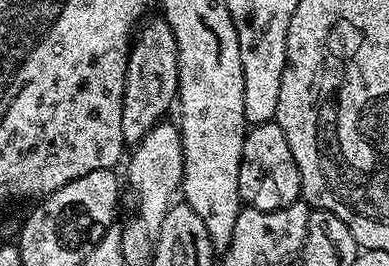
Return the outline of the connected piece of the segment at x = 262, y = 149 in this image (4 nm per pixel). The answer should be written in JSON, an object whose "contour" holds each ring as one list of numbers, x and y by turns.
{"contour":[[275,120,253,125,245,132,242,163,238,171,238,191,241,202,247,208,258,211,274,211,301,200,298,163,294,163,294,155,290,155,290,143,286,143,286,135,282,135,282,127,278,127]]}

